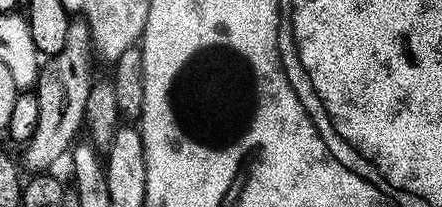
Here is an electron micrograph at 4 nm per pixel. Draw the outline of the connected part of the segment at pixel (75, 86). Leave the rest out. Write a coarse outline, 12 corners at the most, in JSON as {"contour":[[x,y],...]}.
{"contour":[[87,23],[39,71],[37,127],[22,146],[50,170],[84,128],[93,84]]}

